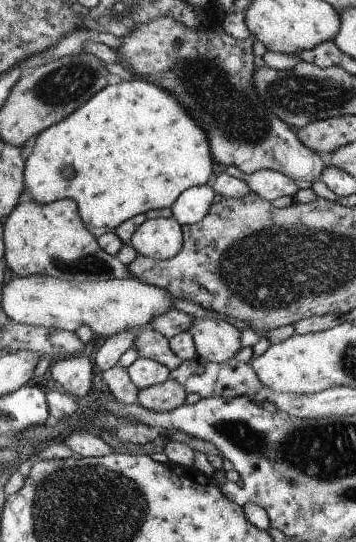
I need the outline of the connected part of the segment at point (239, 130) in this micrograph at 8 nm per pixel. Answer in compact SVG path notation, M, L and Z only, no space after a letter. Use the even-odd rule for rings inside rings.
M158 17L145 23L130 24L129 35L118 37L120 44L112 49L121 56L118 64L124 69L130 70L138 80L145 79L154 85L158 85L160 91L170 93L182 107L185 108L186 117L190 117L198 127L203 127L208 139L208 149L212 161L225 165L234 165L245 177L258 170L274 170L282 173L293 181L319 180L321 174L322 159L303 146L295 136L294 130L290 129L283 121L280 121L256 95L251 82L253 72L252 48L255 41L252 35L243 40L230 37L219 27L208 29L190 29L182 23L170 19L170 17Z

